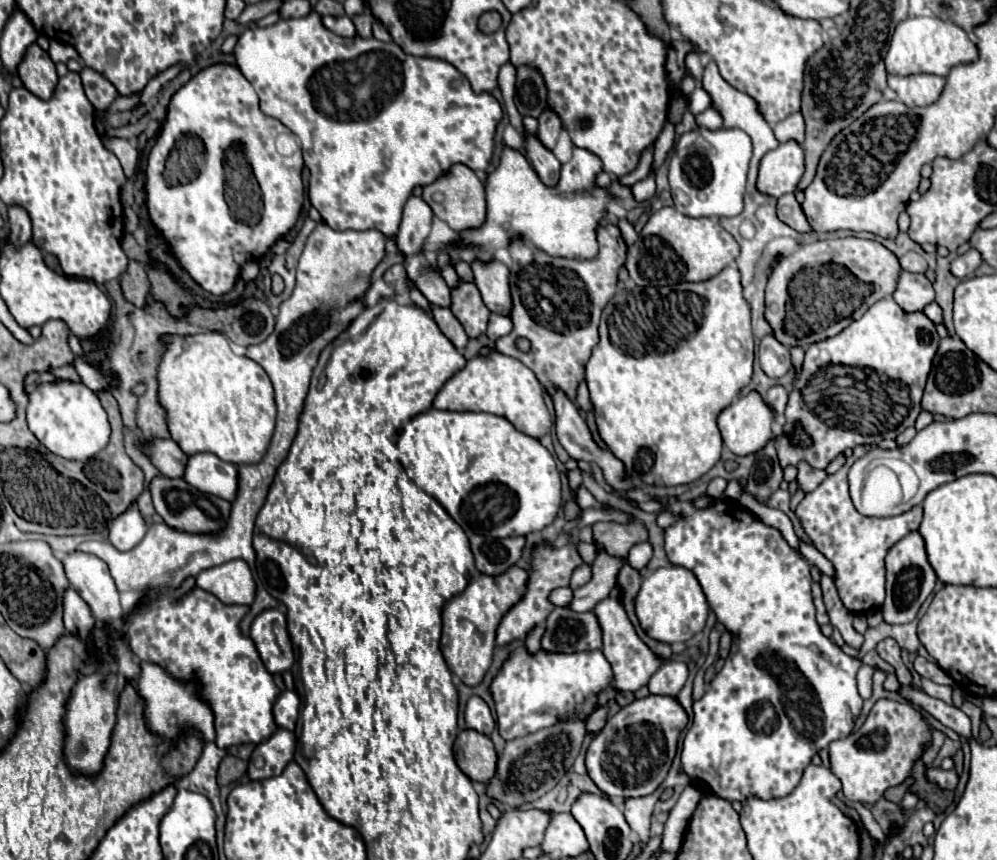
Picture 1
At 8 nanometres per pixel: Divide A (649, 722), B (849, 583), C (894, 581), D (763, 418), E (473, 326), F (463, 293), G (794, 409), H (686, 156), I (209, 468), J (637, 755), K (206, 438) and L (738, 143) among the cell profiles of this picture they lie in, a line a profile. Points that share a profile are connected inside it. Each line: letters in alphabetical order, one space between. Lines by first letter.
A J
B
C
D
E F
G
H L
I
K

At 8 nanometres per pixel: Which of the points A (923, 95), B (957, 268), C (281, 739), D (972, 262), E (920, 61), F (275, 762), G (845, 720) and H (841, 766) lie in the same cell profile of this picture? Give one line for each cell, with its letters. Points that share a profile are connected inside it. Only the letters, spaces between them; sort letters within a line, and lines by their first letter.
A
B D
C F
E
G
H

